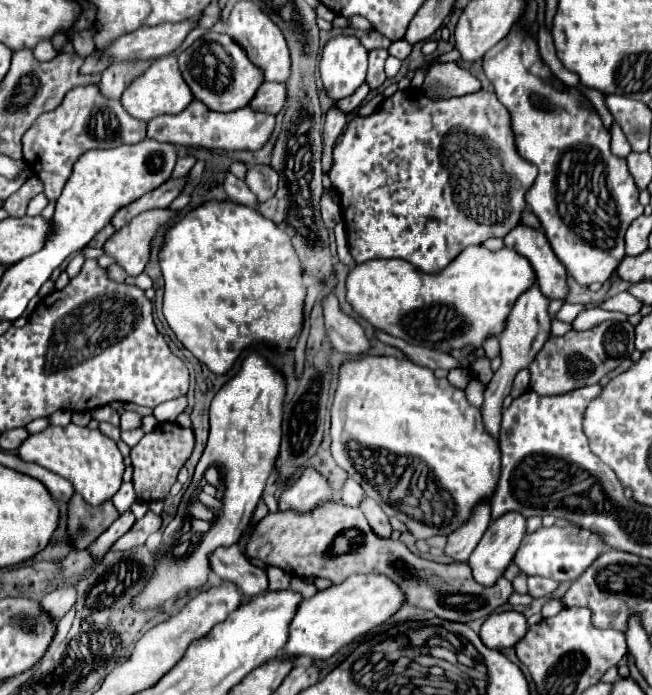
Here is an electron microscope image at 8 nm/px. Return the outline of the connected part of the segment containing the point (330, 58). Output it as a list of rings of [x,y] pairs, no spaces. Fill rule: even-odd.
[[[333,36],[323,46],[319,72],[327,94],[333,100],[341,100],[353,94],[365,82],[367,48],[359,42],[357,36]]]

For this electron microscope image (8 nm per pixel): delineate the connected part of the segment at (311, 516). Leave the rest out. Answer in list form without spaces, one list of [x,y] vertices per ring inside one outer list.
[[[341,502],[319,504],[305,514],[267,514],[261,522],[243,532],[239,548],[245,556],[259,558],[261,562],[299,578],[321,576],[329,578],[333,584],[341,584],[351,574],[391,576],[391,580],[405,592],[407,604],[431,610],[439,618],[465,624],[477,618],[487,618],[497,606],[503,606],[513,592],[511,582],[505,578],[499,578],[493,586],[477,584],[467,564],[437,564],[415,556],[401,540],[385,540],[377,536],[359,508]]]

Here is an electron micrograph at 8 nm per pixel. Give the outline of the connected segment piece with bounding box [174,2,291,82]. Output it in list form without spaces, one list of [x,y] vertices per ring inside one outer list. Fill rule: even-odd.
[[[237,2],[231,16],[225,22],[217,22],[213,28],[205,30],[202,28],[195,28],[192,30],[182,45],[174,52],[178,56],[182,51],[186,50],[197,38],[201,38],[207,32],[223,32],[229,34],[237,44],[241,44],[241,48],[245,48],[249,60],[259,66],[265,72],[265,80],[267,82],[285,82],[289,80],[289,72],[291,72],[291,54],[289,54],[289,46],[285,36],[279,32],[277,24],[273,24],[273,20],[269,20],[269,16],[265,16],[265,12],[257,6],[253,6],[251,2]]]

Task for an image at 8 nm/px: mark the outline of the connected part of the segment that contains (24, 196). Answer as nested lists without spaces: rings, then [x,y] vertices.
[[[31,176],[15,194],[11,194],[5,204],[3,204],[3,210],[13,216],[13,218],[23,218],[25,216],[25,210],[27,210],[27,202],[39,194],[43,190],[43,184],[37,176]]]

